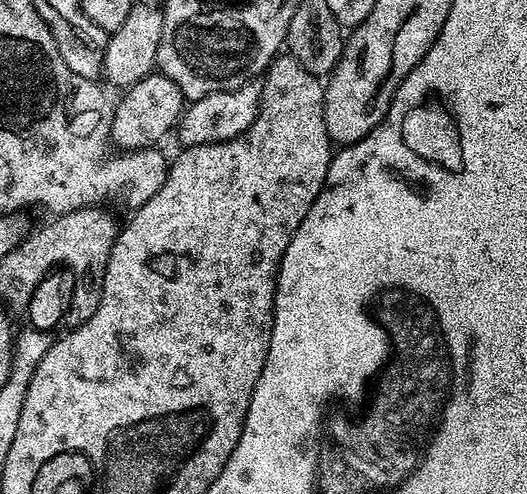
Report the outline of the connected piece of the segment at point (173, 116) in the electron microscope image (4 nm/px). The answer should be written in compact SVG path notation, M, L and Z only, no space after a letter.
M153 74L142 78L138 83L130 85L124 96L112 109L111 143L120 150L151 148L159 145L160 139L168 131L179 125L180 117L186 107L186 98L182 90L170 78Z

